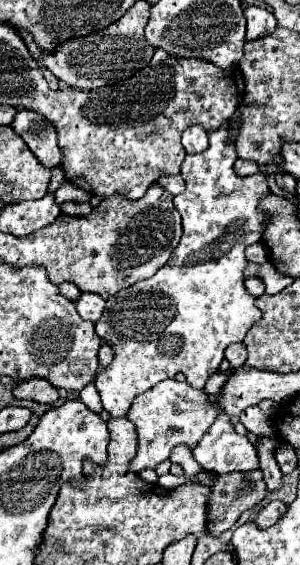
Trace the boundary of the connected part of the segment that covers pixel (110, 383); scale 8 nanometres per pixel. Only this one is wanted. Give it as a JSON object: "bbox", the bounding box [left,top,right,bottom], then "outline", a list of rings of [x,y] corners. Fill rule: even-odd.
{"bbox":[95,127,269,417],"outline":[[[225,127],[209,133],[209,147],[203,153],[185,157],[181,177],[185,179],[187,189],[175,197],[175,207],[183,219],[183,237],[179,245],[151,279],[135,283],[135,287],[109,297],[101,319],[95,323],[97,335],[115,351],[113,363],[95,379],[103,409],[111,417],[123,417],[139,393],[151,389],[163,379],[173,379],[177,373],[185,373],[191,387],[205,387],[207,377],[217,371],[227,345],[243,341],[245,333],[261,319],[261,309],[255,305],[257,297],[249,295],[243,285],[243,251],[247,245],[261,241],[265,219],[257,211],[257,201],[269,191],[269,187],[265,173],[237,177],[233,171],[235,159],[235,145],[229,143]]]}

